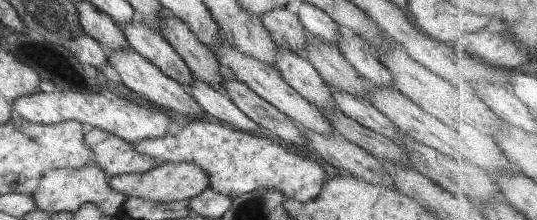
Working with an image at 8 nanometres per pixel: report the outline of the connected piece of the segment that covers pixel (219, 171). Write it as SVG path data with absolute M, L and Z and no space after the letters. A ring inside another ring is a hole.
M208 118L194 119L176 133L164 137L138 140L134 149L156 160L156 165L192 162L208 172L208 189L216 190L231 199L254 189L276 189L285 199L304 203L317 197L323 189L326 171L316 160L280 146L264 136L238 131L230 124Z

